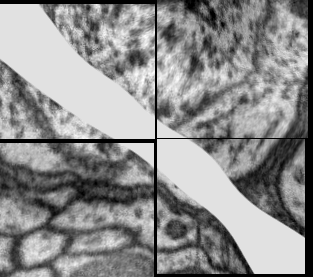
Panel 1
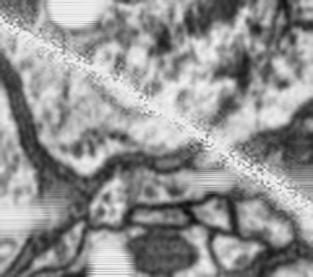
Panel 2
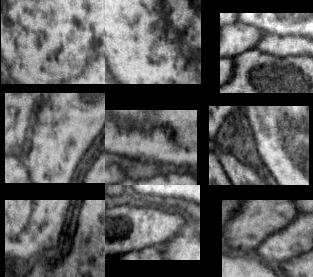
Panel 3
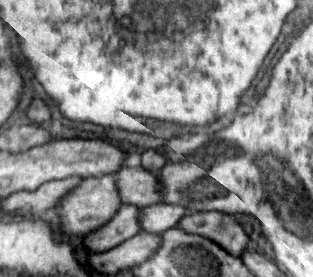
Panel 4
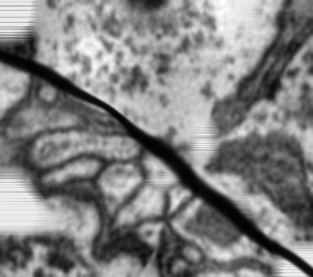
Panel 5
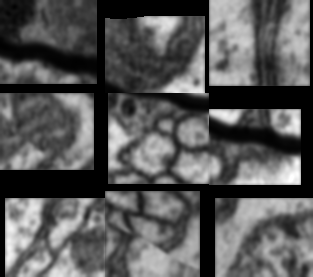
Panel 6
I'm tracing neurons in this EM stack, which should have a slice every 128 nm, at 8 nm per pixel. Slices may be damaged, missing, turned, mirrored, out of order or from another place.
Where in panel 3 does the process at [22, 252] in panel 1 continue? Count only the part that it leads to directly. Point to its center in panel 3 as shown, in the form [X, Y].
[233, 41]

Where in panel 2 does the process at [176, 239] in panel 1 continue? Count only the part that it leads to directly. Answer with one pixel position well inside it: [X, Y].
[127, 186]

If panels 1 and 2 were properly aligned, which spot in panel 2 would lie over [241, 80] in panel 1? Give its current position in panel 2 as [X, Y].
[77, 94]

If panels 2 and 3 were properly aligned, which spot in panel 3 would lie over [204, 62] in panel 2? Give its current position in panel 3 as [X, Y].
[11, 49]

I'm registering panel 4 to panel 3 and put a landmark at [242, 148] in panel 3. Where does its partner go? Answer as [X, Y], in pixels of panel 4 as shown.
[257, 237]

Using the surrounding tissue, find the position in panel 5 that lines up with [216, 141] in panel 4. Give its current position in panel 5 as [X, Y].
[222, 153]

